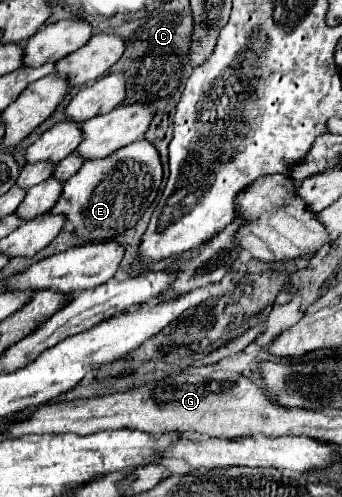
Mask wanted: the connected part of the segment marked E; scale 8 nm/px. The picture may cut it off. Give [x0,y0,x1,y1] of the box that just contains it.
[51,140,163,242]

